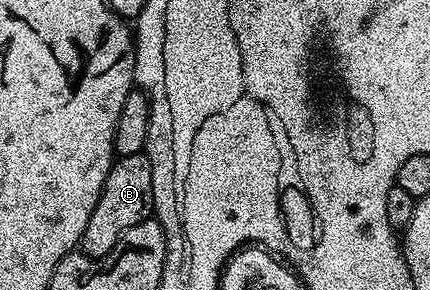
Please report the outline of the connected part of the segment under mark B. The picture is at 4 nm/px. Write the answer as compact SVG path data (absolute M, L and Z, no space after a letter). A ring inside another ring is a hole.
M145 151L131 156L118 156L104 182L100 202L96 202L92 218L88 218L88 226L82 235L81 251L94 260L110 255L124 230L132 230L132 226L151 219L153 212L152 162L147 158Z

